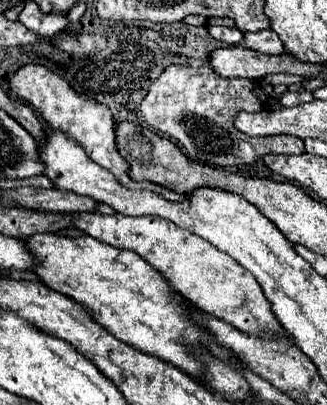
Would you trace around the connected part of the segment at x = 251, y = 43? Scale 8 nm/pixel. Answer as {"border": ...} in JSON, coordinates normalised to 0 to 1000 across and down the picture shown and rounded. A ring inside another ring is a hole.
{"border":[[[829,72],[780,77],[780,81],[749,81],[749,111],[761,121],[780,121],[780,126],[817,131],[817,136],[859,136],[872,126],[859,96]]]}

